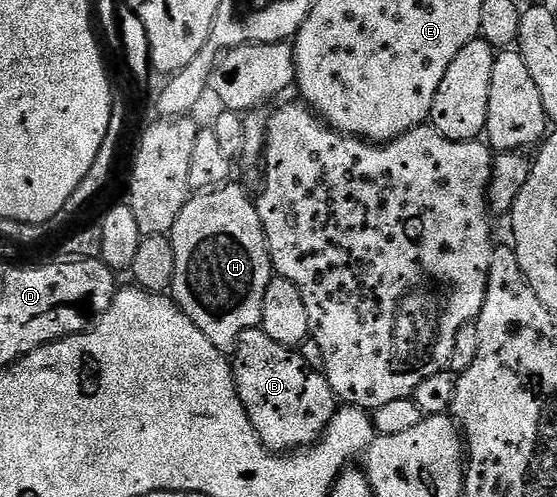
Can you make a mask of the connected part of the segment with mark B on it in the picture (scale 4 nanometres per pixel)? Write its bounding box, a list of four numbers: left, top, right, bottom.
[232,328,340,452]

